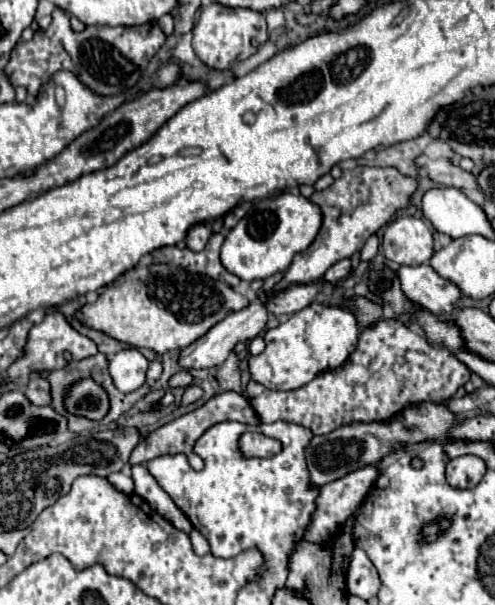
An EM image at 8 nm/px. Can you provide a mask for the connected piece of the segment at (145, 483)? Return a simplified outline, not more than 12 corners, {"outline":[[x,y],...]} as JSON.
{"outline":[[144,465],[132,467],[134,493],[186,533],[194,529]]}

